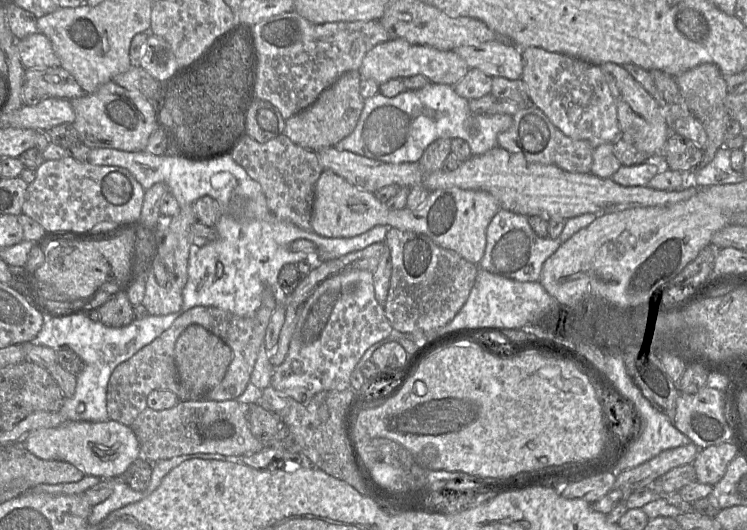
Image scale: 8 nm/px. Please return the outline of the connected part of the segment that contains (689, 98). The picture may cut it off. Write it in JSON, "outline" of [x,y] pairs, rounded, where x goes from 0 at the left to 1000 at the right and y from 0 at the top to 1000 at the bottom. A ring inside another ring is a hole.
{"outline":[[[952,119],[937,121],[904,145],[910,168],[913,194],[934,223],[946,249],[946,272],[942,292],[934,317],[949,309],[963,279],[969,274],[969,253],[977,219],[971,204],[969,191],[976,174],[972,145],[964,130]]]}

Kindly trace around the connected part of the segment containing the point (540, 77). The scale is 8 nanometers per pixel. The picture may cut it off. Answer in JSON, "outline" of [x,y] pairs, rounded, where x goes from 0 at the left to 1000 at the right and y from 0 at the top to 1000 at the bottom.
{"outline":[[[714,87],[699,92],[697,104],[700,109],[697,149],[705,162],[710,194],[727,209],[752,251],[771,264],[784,264],[794,277],[822,270],[830,258],[826,200],[803,123]]]}

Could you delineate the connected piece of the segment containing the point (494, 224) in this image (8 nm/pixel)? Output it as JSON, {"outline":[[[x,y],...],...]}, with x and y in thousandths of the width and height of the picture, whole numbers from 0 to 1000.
{"outline":[[[669,394],[651,434],[651,470],[641,504],[672,523],[696,532],[723,530],[730,492],[746,474],[750,451],[722,447],[711,430],[707,409]]]}

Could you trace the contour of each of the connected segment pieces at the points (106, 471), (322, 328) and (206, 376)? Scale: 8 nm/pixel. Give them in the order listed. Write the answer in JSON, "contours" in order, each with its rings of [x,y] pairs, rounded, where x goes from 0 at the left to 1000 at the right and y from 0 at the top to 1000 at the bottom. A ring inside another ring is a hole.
{"contours":[[[[149,791],[141,796],[98,794],[71,808],[51,809],[33,828],[32,842],[54,866],[91,872],[108,887],[114,896],[130,898],[135,906],[169,906],[175,879],[189,866],[189,845],[175,806]]],[[[473,509],[450,517],[434,528],[422,545],[419,555],[410,566],[410,570],[404,577],[398,581],[398,609],[388,642],[386,666],[378,687],[371,692],[365,692],[361,728],[364,728],[368,736],[376,738],[398,757],[411,755],[419,745],[431,738],[459,738],[469,730],[470,706],[474,700],[478,685],[485,675],[486,668],[490,664],[490,660],[499,649],[518,638],[523,630],[525,623],[526,619],[515,594],[514,579],[510,577],[503,566],[499,536],[499,515],[490,509]]],[[[265,611],[253,613],[234,647],[234,687],[242,725],[252,738],[254,755],[273,753],[281,736],[292,728],[311,677],[309,657]]]]}

